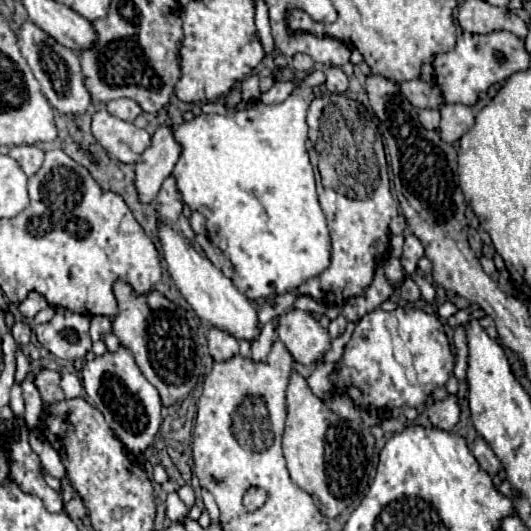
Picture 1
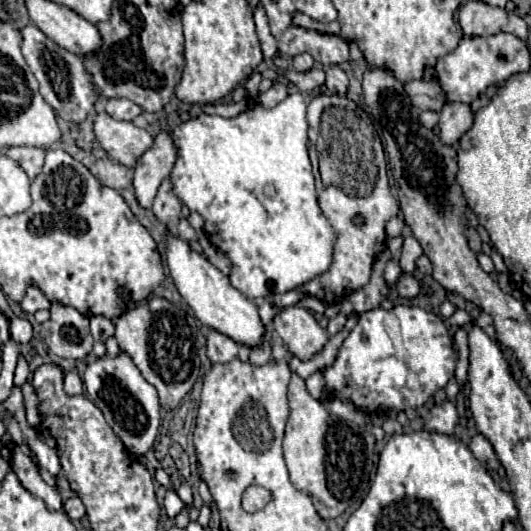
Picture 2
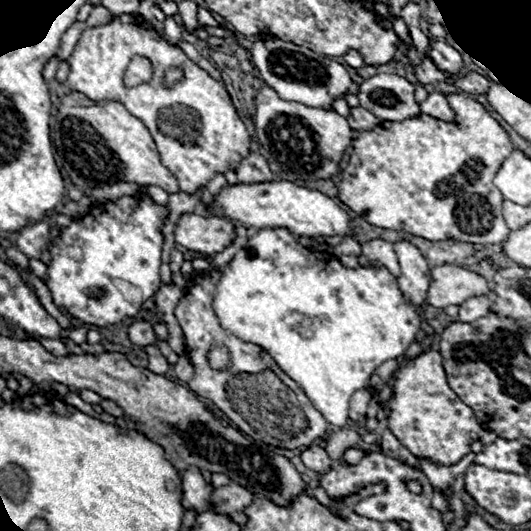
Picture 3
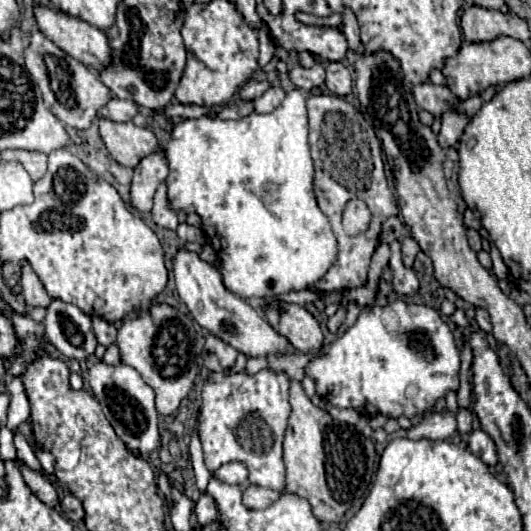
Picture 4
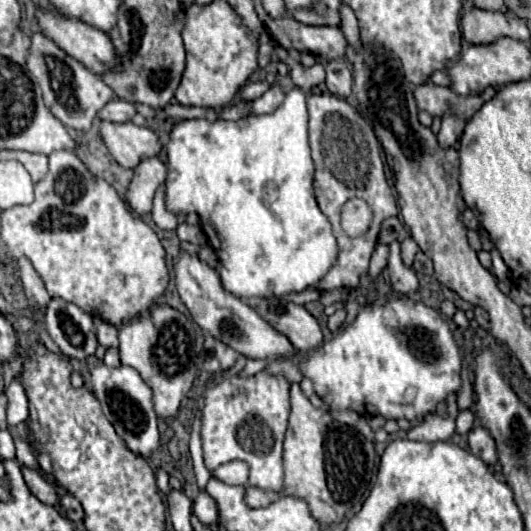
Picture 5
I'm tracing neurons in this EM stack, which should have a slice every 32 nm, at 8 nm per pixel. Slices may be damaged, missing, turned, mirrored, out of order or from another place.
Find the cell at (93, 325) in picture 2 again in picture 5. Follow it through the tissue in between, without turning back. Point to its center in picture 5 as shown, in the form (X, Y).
(108, 335)

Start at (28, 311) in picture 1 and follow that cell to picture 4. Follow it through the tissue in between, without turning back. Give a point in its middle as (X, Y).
(35, 295)

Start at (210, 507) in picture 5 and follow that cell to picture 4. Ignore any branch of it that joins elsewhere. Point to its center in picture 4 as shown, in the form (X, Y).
(206, 510)

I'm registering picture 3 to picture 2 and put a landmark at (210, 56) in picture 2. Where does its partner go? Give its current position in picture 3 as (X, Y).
(432, 404)

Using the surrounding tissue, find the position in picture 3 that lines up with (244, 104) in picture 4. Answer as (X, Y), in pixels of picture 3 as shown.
(377, 385)

